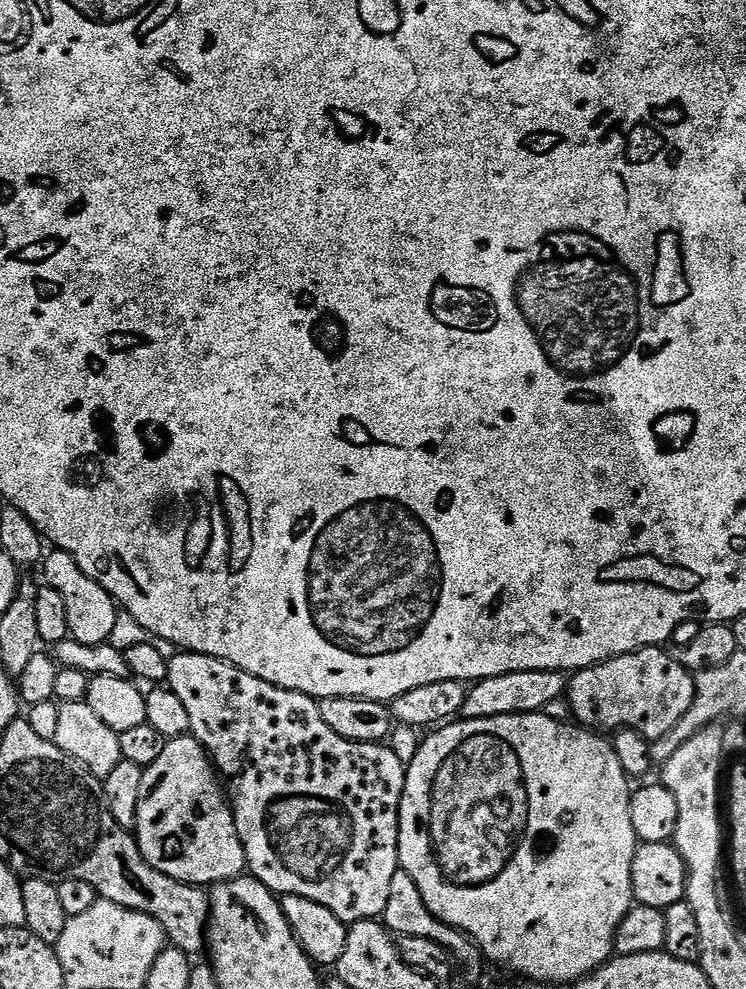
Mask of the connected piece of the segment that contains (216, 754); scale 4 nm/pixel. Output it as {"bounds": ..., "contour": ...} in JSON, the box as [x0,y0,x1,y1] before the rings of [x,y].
{"bounds":[166,650,406,926],"contour":[[[187,650],[177,651],[176,657],[168,661],[168,678],[166,681],[167,687],[172,689],[174,694],[178,694],[178,699],[182,701],[182,706],[186,706],[186,714],[190,714],[190,735],[194,737],[197,742],[208,751],[208,755],[219,775],[221,777],[229,776],[232,781],[226,784],[226,792],[230,797],[232,805],[232,813],[234,814],[234,822],[238,826],[238,838],[244,847],[244,859],[246,861],[246,868],[251,875],[255,876],[257,880],[261,880],[263,884],[270,889],[271,892],[279,894],[281,897],[285,896],[301,896],[302,898],[310,898],[310,902],[318,902],[322,906],[326,906],[330,910],[334,910],[334,914],[338,914],[338,918],[342,918],[344,923],[351,926],[358,920],[376,920],[383,917],[386,910],[386,898],[390,895],[390,882],[394,878],[394,874],[400,868],[400,851],[398,850],[398,838],[400,837],[400,803],[402,802],[402,794],[404,793],[404,778],[406,775],[405,761],[400,761],[390,749],[383,743],[378,744],[356,744],[353,740],[342,738],[342,734],[334,734],[334,730],[330,730],[330,726],[326,726],[326,722],[322,718],[322,710],[319,703],[313,697],[295,692],[289,688],[279,688],[270,682],[266,682],[262,678],[258,678],[254,674],[250,674],[246,670],[236,668],[232,664],[228,664],[224,660],[219,660],[213,656],[203,656],[197,652],[190,652]]]}

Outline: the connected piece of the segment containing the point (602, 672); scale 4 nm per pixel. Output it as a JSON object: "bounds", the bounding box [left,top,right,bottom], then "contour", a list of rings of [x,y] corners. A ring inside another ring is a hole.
{"bounds":[566,646,696,742],"contour":[[[660,646],[642,648],[605,664],[579,669],[566,684],[566,701],[576,715],[575,723],[604,734],[632,728],[650,742],[670,734],[694,702],[696,678],[676,661],[675,655],[667,656],[664,651]]]}

